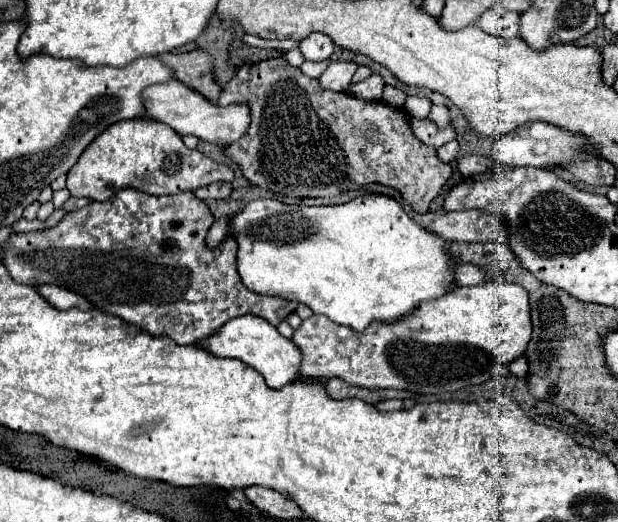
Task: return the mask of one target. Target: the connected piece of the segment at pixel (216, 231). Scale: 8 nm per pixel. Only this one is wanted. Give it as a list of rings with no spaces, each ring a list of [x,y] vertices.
[[[227,215],[227,217],[221,217],[221,219],[217,219],[213,225],[211,225],[211,229],[209,229],[209,235],[207,235],[207,241],[209,241],[209,247],[215,247],[225,235],[227,235],[227,231],[231,229],[231,217]]]

